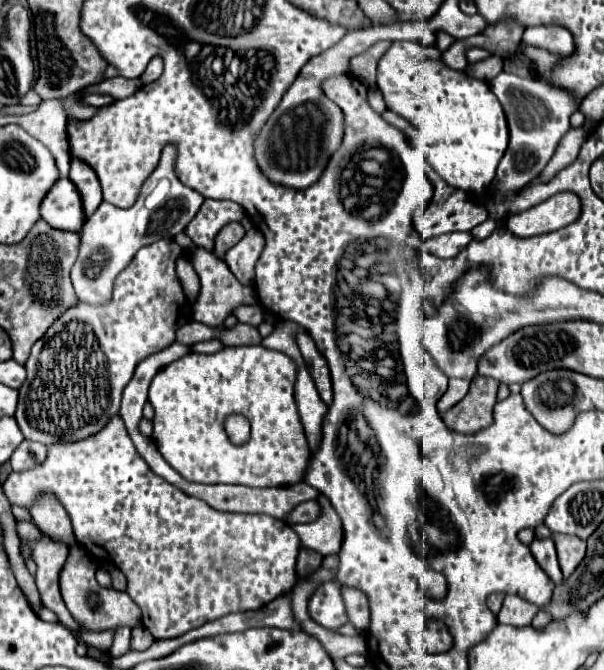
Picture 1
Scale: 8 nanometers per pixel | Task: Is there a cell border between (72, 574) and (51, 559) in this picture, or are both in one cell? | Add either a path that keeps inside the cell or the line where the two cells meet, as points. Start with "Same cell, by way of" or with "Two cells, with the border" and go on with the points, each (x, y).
Two cells, with the border (69, 549), (67, 562), (60, 574), (60, 590), (69, 613), (71, 613), (81, 629)

